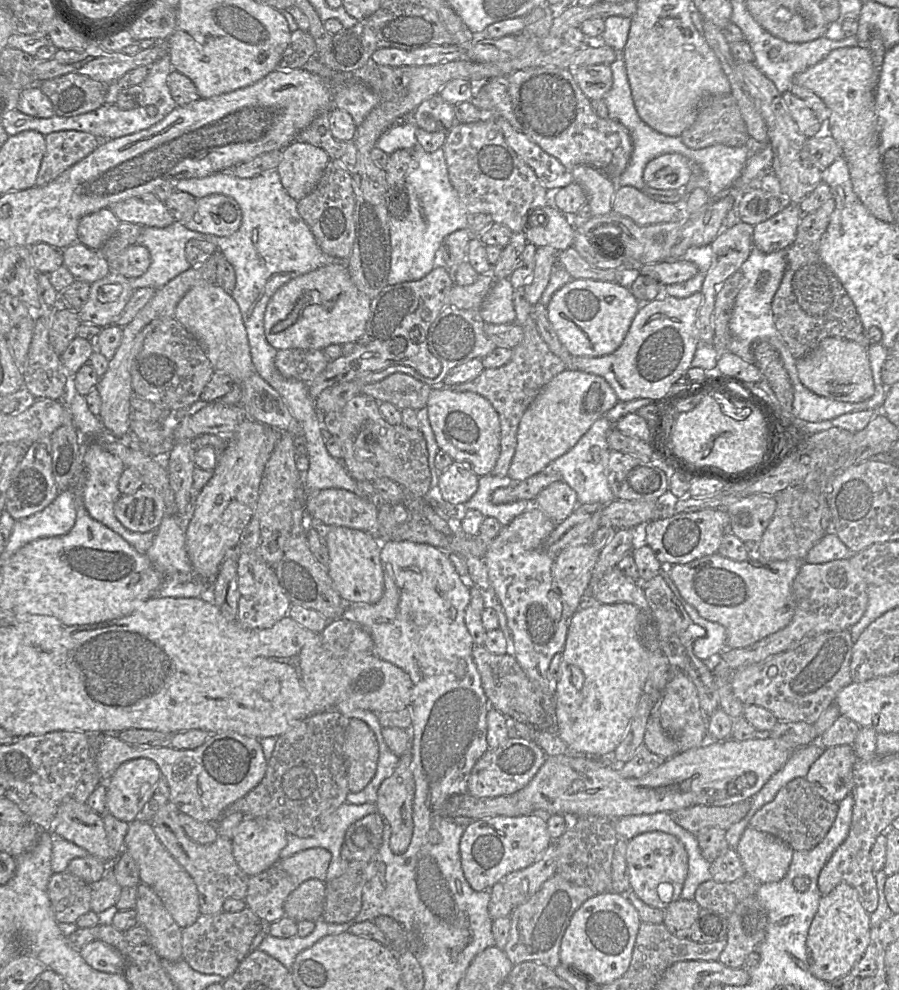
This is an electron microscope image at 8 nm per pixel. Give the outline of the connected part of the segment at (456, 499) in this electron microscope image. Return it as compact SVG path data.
M453 461L439 474L438 487L444 501L454 506L464 506L479 487L479 476L466 461Z

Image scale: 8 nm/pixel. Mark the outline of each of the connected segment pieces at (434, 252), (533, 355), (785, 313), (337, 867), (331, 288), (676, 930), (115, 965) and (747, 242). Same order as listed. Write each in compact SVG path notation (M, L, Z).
M410 119L394 124L375 144L375 147L388 155L400 149L408 149L412 151L413 156L406 177L409 212L402 219L391 216L389 218L392 255L388 285L416 281L425 277L439 265L439 248L443 240L451 233L469 227L470 214L450 182L443 148L432 153L426 152L417 140L417 129L418 126Z
M530 316L522 326L524 338L512 349L510 361L499 367L484 369L483 372L465 383L452 386L458 392L474 392L486 398L494 407L500 420L500 454L492 475L505 477L508 475L517 446L517 432L521 418L530 404L538 396L542 387L553 377L563 372L565 363L556 356L542 339L535 319Z
M832 197L815 212L802 215L795 240L786 249L787 267L772 300L774 323L795 359L807 355L827 337L851 340L865 348L871 344L854 303L820 257L821 239L834 209Z
M344 802L324 820L320 829L313 836L300 838L288 833L287 844L280 852L280 859L288 858L303 850L324 848L331 853L331 861L324 882L341 876L348 868L348 861L343 860L340 855L348 827L364 816L376 812L376 808L375 803Z
M335 261L297 276L282 285L271 297L264 316L265 337L277 350L321 349L330 344L357 342L364 334L372 299L360 292L352 281L346 261Z
M680 897L665 909L663 924L678 938L689 938L700 908L695 900Z
M97 939L83 946L80 955L88 965L101 972L122 974L125 968L121 953Z
M739 220L734 226L722 229L711 243L712 258L710 267L702 284L702 303L697 313L697 328L701 343L712 344L714 338L713 312L717 293L725 280L733 273L740 270L742 264L747 260L753 247L753 226Z

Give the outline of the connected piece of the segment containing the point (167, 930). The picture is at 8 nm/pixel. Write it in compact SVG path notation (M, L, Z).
M144 883L137 886L135 911L137 925L143 926L147 930L147 944L154 949L157 955L162 960L178 961L182 959L182 928L172 918L159 896Z

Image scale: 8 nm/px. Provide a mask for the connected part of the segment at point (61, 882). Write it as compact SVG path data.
M68 871L51 875L47 893L58 923L75 923L91 910L91 884Z

